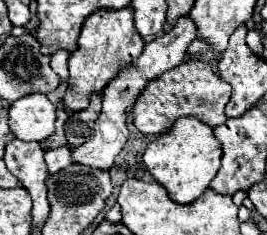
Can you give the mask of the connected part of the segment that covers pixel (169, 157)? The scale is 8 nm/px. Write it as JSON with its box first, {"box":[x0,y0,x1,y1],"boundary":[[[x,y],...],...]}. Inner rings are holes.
{"box":[143,116,221,204],"boundary":[[[185,116],[185,118],[179,118],[169,132],[161,134],[155,142],[151,142],[147,146],[147,150],[143,154],[143,164],[147,166],[147,172],[157,180],[157,184],[161,184],[169,192],[169,198],[173,202],[191,204],[207,190],[209,182],[219,172],[219,168],[221,168],[221,146],[219,146],[219,140],[213,136],[213,130],[207,128],[207,124],[199,122],[195,116]]]}

